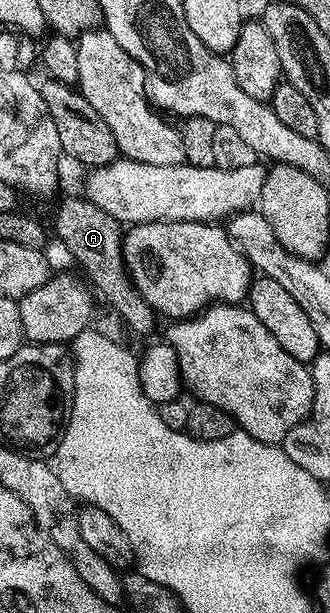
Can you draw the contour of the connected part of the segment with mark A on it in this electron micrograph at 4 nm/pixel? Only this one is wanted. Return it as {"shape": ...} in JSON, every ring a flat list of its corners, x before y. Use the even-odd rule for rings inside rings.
{"shape":[[88,197,80,198,65,199,57,207,53,227,57,230,62,245,69,250,70,257,85,270,84,278,91,284,92,290,98,296,101,294,113,306,114,313,135,334,151,334,155,313,151,305,147,305,147,301,143,301,143,297,133,288,133,282,125,272,125,264,121,258,122,224,115,217,103,213,103,209,99,209,99,205,95,205]]}

